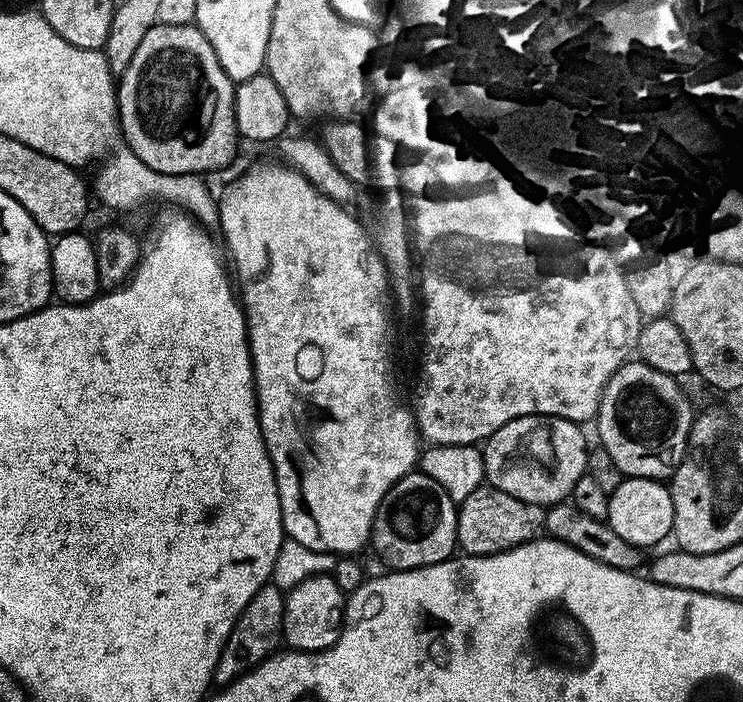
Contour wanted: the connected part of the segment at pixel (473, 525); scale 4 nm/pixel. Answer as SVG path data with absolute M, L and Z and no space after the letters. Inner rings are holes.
M481 486L470 498L459 501L456 514L456 543L466 556L493 556L533 539L529 505L512 494Z

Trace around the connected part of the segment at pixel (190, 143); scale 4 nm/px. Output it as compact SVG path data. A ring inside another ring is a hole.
M156 23L146 30L146 38L138 45L130 66L118 77L116 106L120 131L124 140L150 166L150 170L177 176L178 174L209 174L224 168L236 152L236 119L234 118L234 82L222 70L214 48L195 23L186 26L166 26Z

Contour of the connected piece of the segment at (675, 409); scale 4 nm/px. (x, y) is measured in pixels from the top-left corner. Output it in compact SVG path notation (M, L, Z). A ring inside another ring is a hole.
M639 358L629 359L610 378L600 399L600 411L594 417L594 425L600 431L598 444L605 448L620 467L625 477L645 476L647 480L663 481L671 477L688 450L688 432L692 428L694 411L686 393L680 389L681 381Z

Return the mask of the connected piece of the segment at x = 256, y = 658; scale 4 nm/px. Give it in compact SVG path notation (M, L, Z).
M271 582L263 584L250 598L246 610L236 620L230 638L224 643L222 654L216 663L215 683L220 686L232 684L240 676L245 676L251 668L257 668L263 660L268 659L281 647L284 635L284 597L279 586Z

